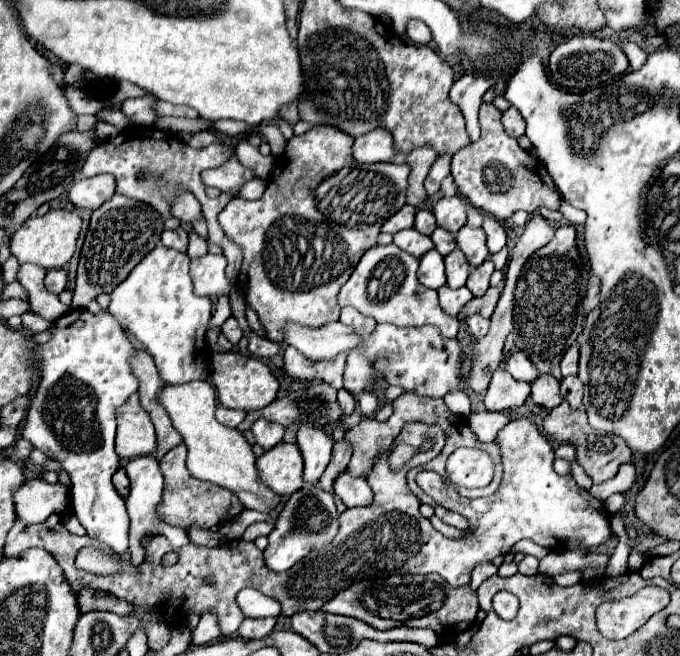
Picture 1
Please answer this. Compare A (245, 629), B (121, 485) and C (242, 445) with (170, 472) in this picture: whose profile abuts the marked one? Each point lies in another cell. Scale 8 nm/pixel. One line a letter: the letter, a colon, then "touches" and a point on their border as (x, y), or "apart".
A: apart
B: apart
C: touches (210, 481)

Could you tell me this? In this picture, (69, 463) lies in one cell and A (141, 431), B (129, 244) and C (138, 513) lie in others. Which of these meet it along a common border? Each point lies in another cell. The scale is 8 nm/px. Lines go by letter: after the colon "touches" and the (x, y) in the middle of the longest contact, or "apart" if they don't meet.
A: touches (115, 424)
B: touches (78, 309)
C: touches (129, 523)

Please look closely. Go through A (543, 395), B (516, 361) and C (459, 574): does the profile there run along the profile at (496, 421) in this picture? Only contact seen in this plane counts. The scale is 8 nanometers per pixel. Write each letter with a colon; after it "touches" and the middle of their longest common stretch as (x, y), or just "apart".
A: apart
B: apart
C: touches (500, 429)

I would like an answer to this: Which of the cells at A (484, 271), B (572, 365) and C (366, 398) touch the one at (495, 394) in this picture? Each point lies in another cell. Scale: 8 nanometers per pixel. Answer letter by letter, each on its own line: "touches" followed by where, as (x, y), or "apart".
A: apart
B: apart
C: apart

